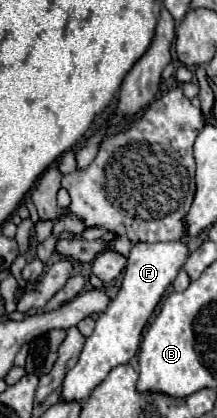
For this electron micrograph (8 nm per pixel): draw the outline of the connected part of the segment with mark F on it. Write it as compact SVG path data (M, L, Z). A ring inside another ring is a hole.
M167 241L167 243L137 243L133 245L127 267L123 275L121 289L115 299L107 305L95 323L93 333L87 337L77 365L67 373L63 381L63 399L65 401L83 401L117 365L129 363L139 349L141 333L153 315L159 299L167 287L175 281L179 269L183 267L189 255L189 245L185 241Z

